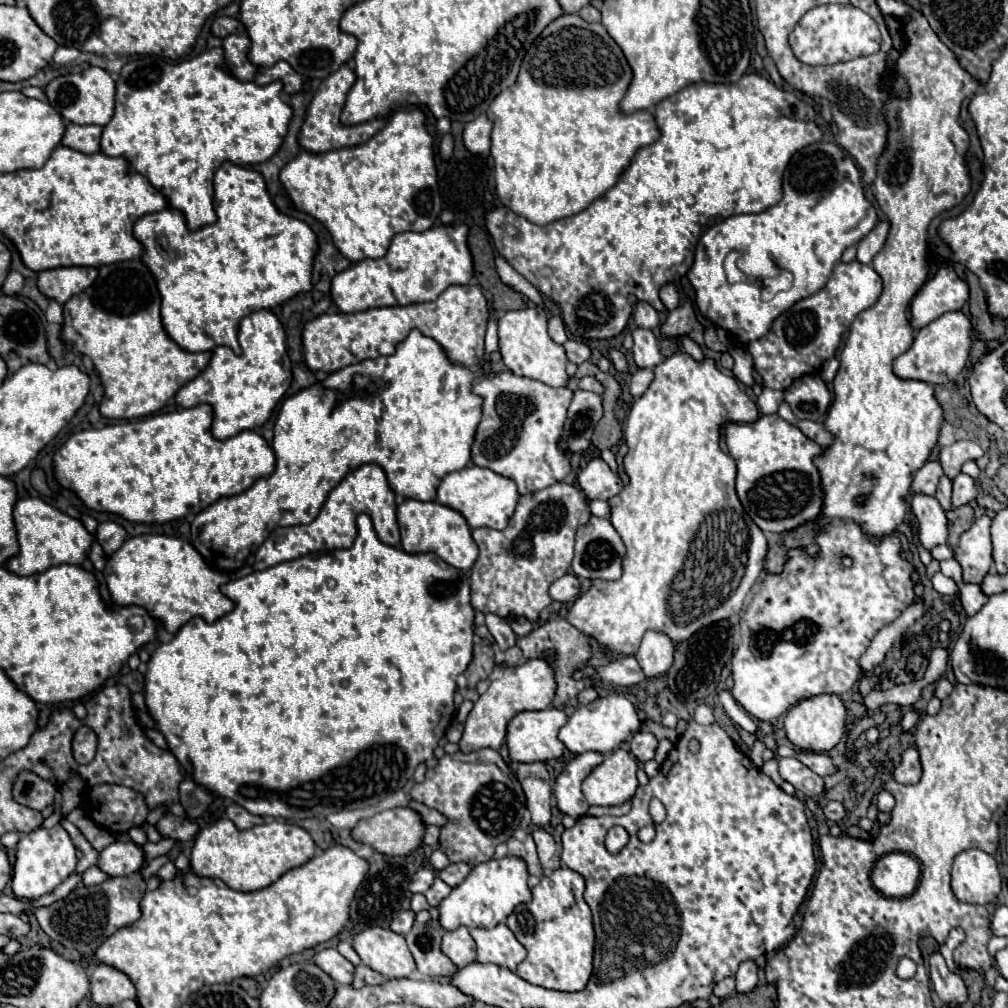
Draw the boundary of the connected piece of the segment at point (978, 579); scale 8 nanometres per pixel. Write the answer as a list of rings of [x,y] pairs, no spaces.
[[[981,516],[977,518],[967,532],[963,532],[955,552],[955,560],[963,568],[963,582],[981,584],[987,572],[991,570],[993,556],[991,556],[991,518]]]

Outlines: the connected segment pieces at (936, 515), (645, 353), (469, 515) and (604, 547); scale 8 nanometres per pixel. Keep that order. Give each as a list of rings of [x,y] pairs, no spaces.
[[[915,494],[911,508],[919,522],[921,546],[931,550],[939,544],[947,544],[947,518],[941,504],[933,496]]]
[[[637,328],[633,332],[633,340],[635,340],[633,358],[635,358],[639,368],[653,368],[653,366],[657,366],[663,360],[661,352],[659,352],[657,338],[655,338],[655,334],[651,330]]]
[[[469,466],[457,472],[449,472],[437,488],[437,502],[461,512],[469,528],[481,528],[481,526],[495,530],[507,528],[509,518],[515,512],[517,500],[519,500],[519,492],[513,480],[499,476],[489,468],[479,468],[479,466]]]
[[[591,516],[591,520],[577,528],[575,538],[575,558],[573,558],[573,572],[579,578],[603,578],[603,580],[617,580],[621,576],[621,560],[625,554],[623,540],[615,532],[613,524],[607,518]]]

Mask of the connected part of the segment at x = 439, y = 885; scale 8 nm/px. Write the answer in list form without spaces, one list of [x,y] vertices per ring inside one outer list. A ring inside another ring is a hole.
[[[435,878],[435,882],[431,884],[431,888],[425,892],[429,906],[437,906],[449,892],[451,892],[451,886],[447,886],[443,880]]]

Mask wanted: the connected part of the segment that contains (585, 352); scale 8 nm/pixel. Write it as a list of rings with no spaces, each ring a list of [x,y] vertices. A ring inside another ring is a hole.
[[[567,340],[567,342],[563,344],[563,348],[565,348],[565,354],[567,354],[567,360],[573,362],[573,364],[577,364],[577,366],[583,364],[585,360],[589,360],[589,356],[591,356],[589,346],[585,346],[583,342]]]

